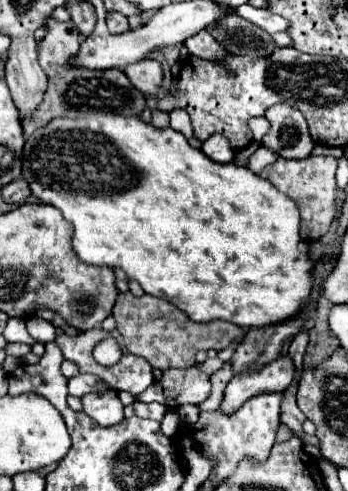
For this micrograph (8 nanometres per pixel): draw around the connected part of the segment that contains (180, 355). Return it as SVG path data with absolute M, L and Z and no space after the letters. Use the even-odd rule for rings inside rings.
M129 291L119 293L117 303L113 307L113 317L117 321L117 331L123 335L127 351L139 355L151 363L155 369L179 369L195 365L195 353L199 349L225 349L233 339L243 339L245 331L227 321L211 321L211 323L195 323L187 319L187 313L175 309L171 303L143 295L133 297Z

